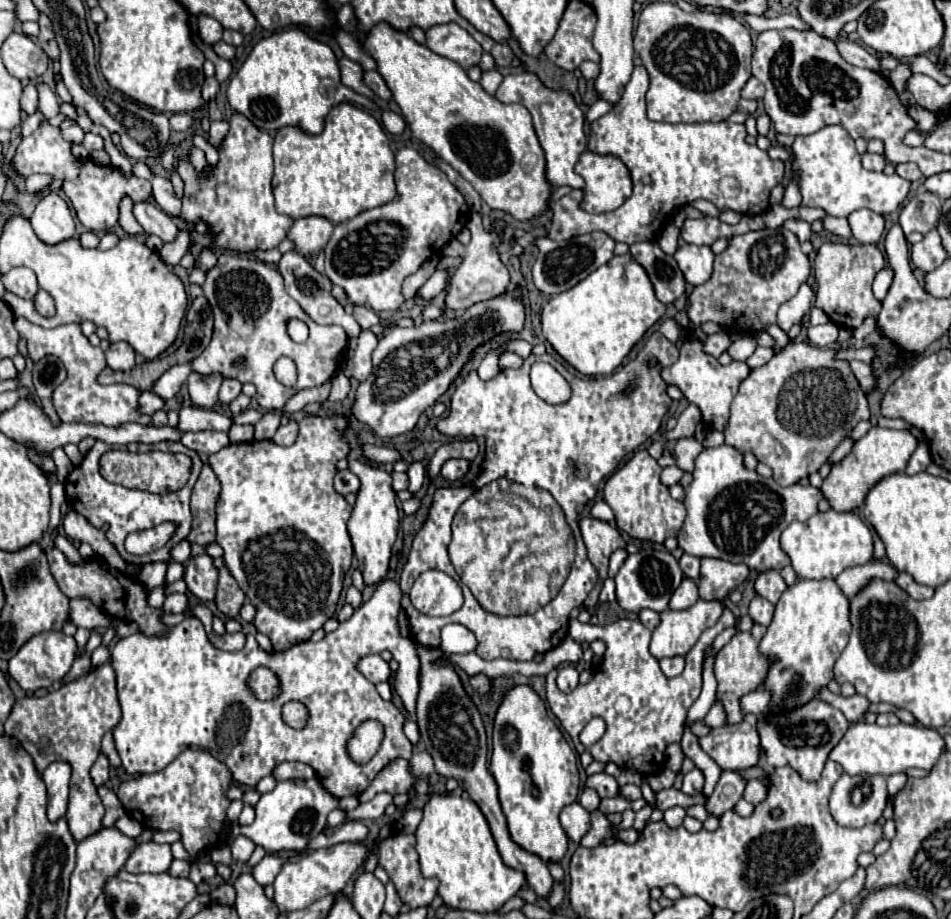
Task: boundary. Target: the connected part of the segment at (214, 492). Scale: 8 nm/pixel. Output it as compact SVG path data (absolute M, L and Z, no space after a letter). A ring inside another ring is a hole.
M204 465L202 473L194 485L192 491L192 529L190 535L186 537L186 541L190 543L198 543L198 545L210 545L216 541L216 513L214 513L214 505L220 493L220 483L214 475L214 471Z

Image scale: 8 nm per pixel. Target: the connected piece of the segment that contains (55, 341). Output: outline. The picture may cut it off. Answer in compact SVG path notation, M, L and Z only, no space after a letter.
M16 317L14 325L18 331L40 331L40 335L44 333L44 339L52 339L52 355L62 357L62 363L68 369L68 375L72 375L72 377L66 377L66 381L62 385L58 385L52 395L52 403L64 423L98 423L98 425L116 427L116 425L122 425L128 421L136 421L136 423L150 425L150 417L140 415L136 411L138 395L140 395L138 389L134 389L130 385L110 385L110 387L104 385L102 387L96 381L98 373L106 367L104 351L100 347L90 345L90 341L82 335L80 325L70 323L70 325L60 325L56 329L44 331L42 327L30 323L24 317Z

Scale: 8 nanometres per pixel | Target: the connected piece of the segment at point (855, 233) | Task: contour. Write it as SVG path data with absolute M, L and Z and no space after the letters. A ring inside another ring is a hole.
M858 209L850 213L848 223L852 229L852 237L860 243L878 243L884 233L884 217L870 209Z

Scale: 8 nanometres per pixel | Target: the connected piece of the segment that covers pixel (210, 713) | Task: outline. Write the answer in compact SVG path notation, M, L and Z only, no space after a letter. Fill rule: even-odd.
M384 579L382 583L376 585L374 595L366 603L362 603L362 607L356 609L348 621L340 623L340 627L334 633L328 633L318 643L304 641L280 653L266 653L258 649L258 643L252 635L248 635L246 647L242 651L238 653L220 651L206 637L202 621L194 617L184 619L182 623L178 623L164 635L136 633L136 635L120 639L114 645L110 657L116 671L118 701L122 707L122 719L114 727L114 741L122 759L122 767L132 775L156 773L156 771L162 771L166 765L170 765L188 747L202 747L212 757L226 763L228 769L232 771L232 779L244 787L256 787L256 783L268 773L272 773L282 761L302 761L302 763L308 763L318 773L320 783L334 797L360 795L374 781L378 771L386 767L386 763L400 757L410 759L414 753L414 747L402 729L406 721L404 713L392 701L384 701L378 695L374 683L366 681L366 677L356 667L358 659L366 655L390 651L396 659L400 659L398 663L402 671L402 673L396 673L396 693L402 697L406 709L410 711L414 709L418 689L420 689L420 671L418 671L420 659L414 649L414 641L406 641L404 635L400 633L400 627L398 627L400 599L402 599L400 585L394 579ZM258 667L268 667L280 679L282 689L270 701L256 699L256 695L248 689L248 677ZM286 701L300 701L308 709L310 719L306 721L302 729L294 729L284 723L280 709ZM370 719L382 723L384 737L382 737L378 753L368 763L358 765L348 755L346 745L352 739L354 731L364 721L370 721Z

